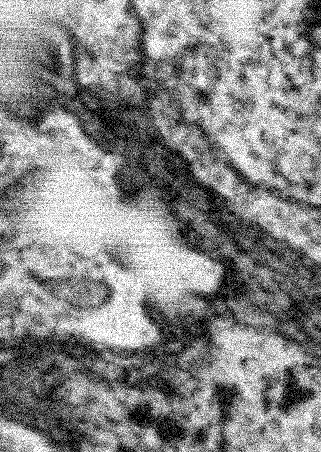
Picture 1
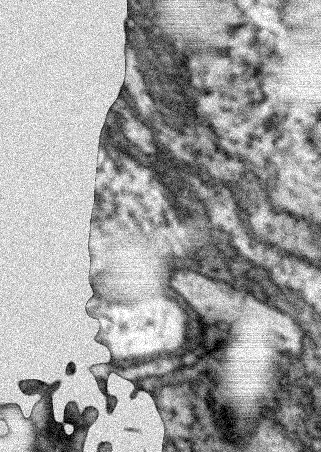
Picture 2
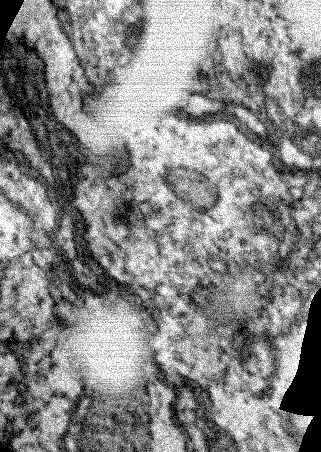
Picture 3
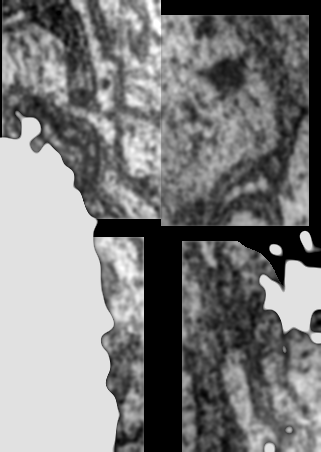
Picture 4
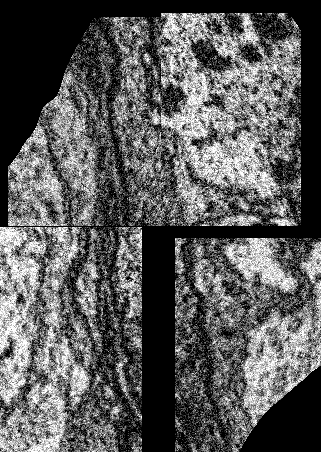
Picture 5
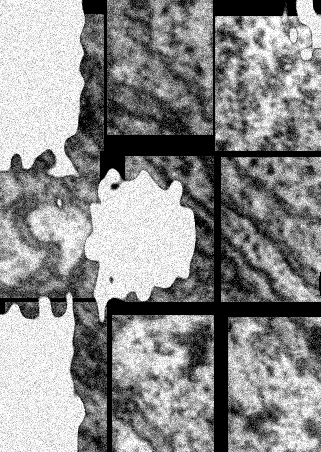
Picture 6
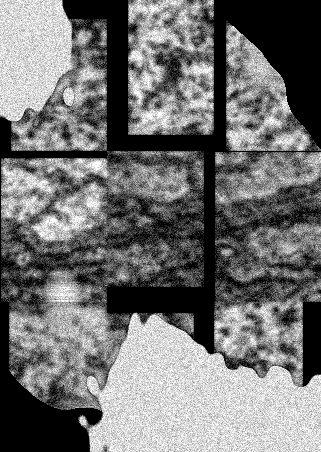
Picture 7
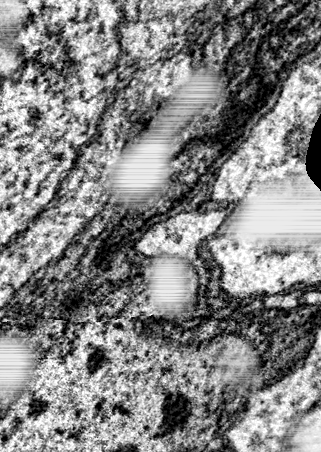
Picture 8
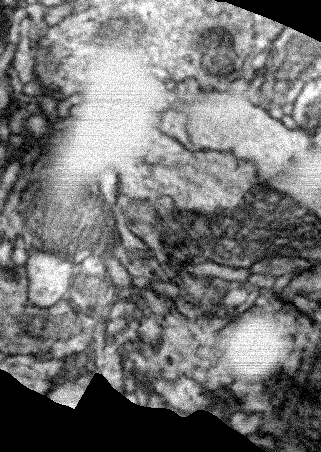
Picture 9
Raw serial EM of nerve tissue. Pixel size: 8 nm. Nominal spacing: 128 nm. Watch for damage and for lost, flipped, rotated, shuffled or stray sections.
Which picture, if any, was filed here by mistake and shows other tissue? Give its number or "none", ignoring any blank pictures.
9

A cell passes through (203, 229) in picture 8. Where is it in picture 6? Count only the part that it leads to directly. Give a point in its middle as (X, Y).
(75, 235)

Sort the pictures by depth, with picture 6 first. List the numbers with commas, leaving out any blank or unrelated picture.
6, 5, 7, 8, 1, 4, 2, 3

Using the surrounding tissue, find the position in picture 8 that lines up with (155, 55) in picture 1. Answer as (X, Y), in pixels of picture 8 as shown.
(108, 69)

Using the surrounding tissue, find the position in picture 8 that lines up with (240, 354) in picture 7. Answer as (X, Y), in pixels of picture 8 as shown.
(159, 328)

